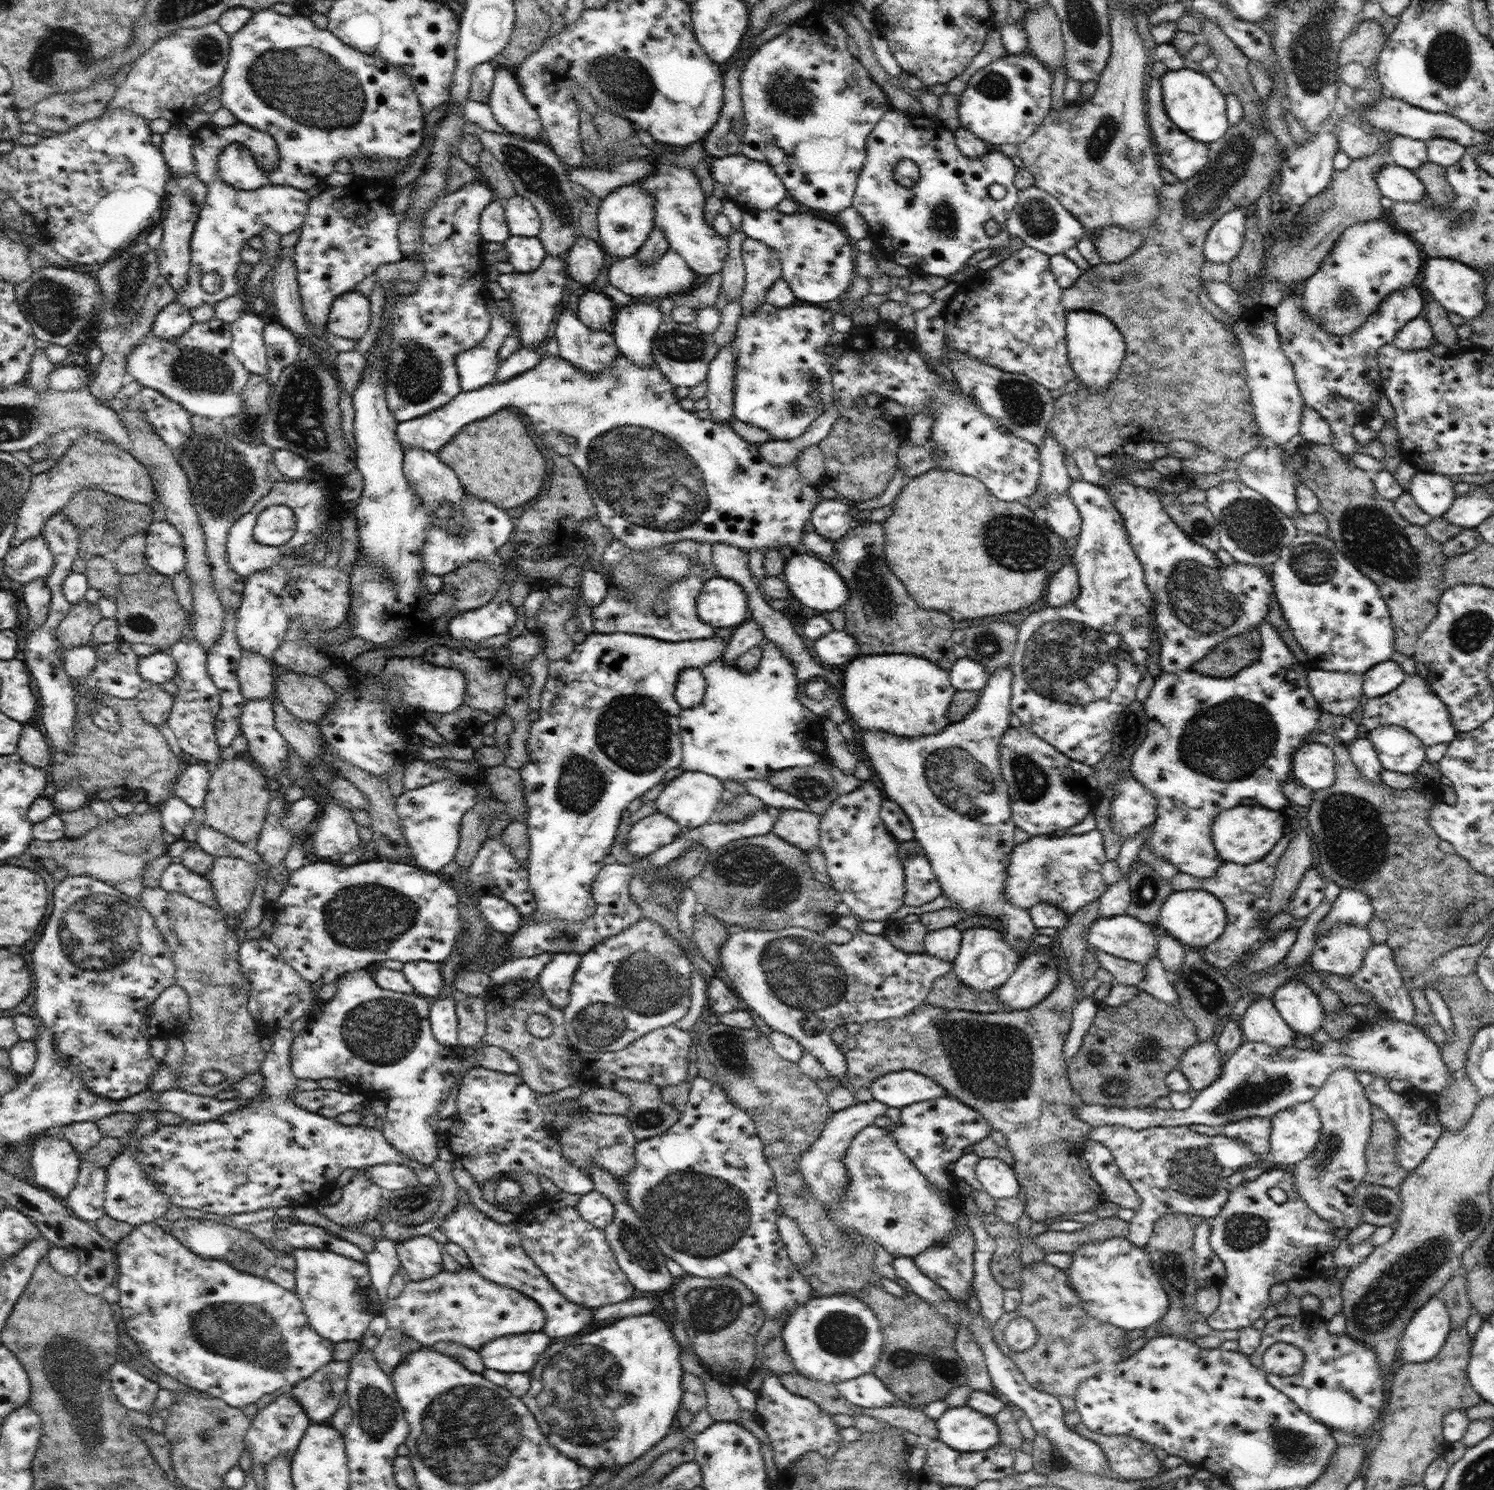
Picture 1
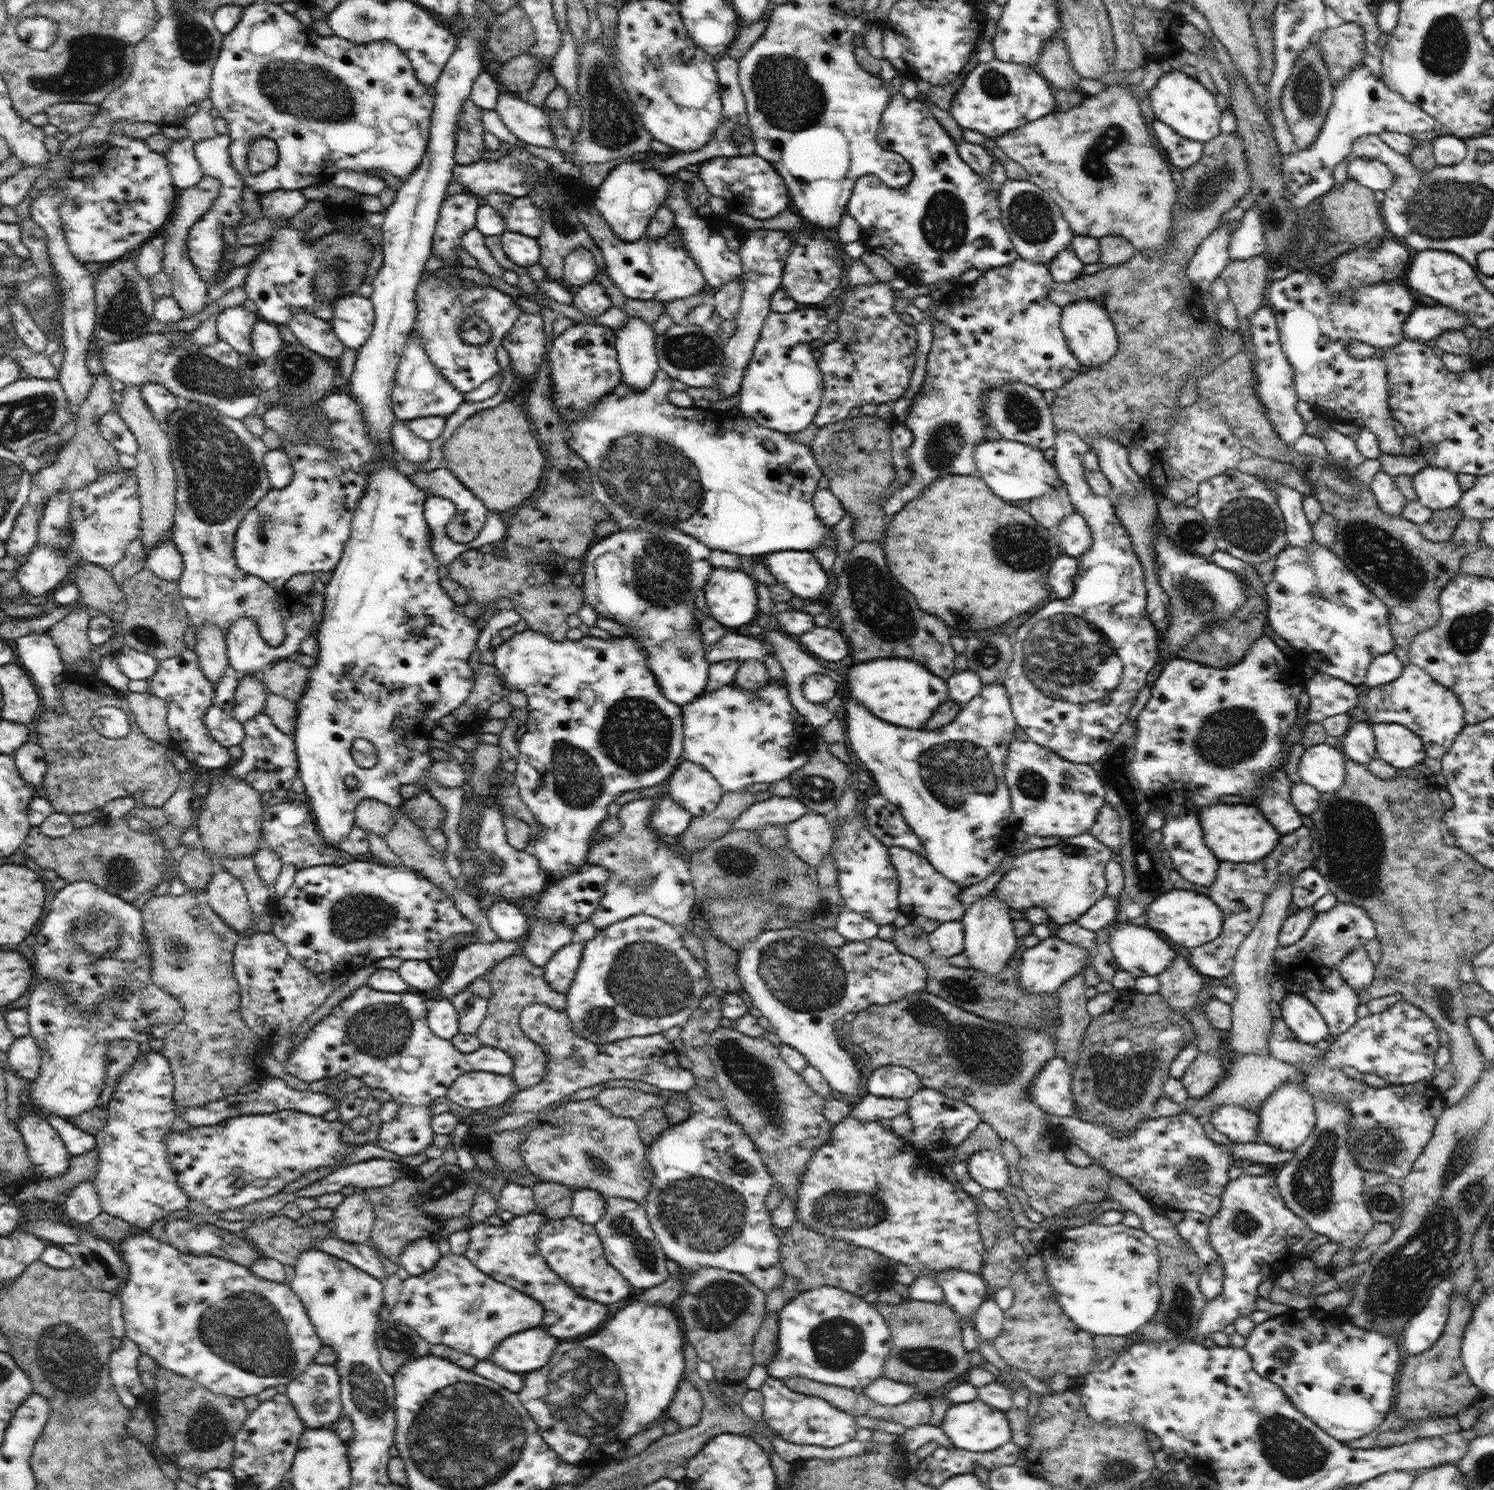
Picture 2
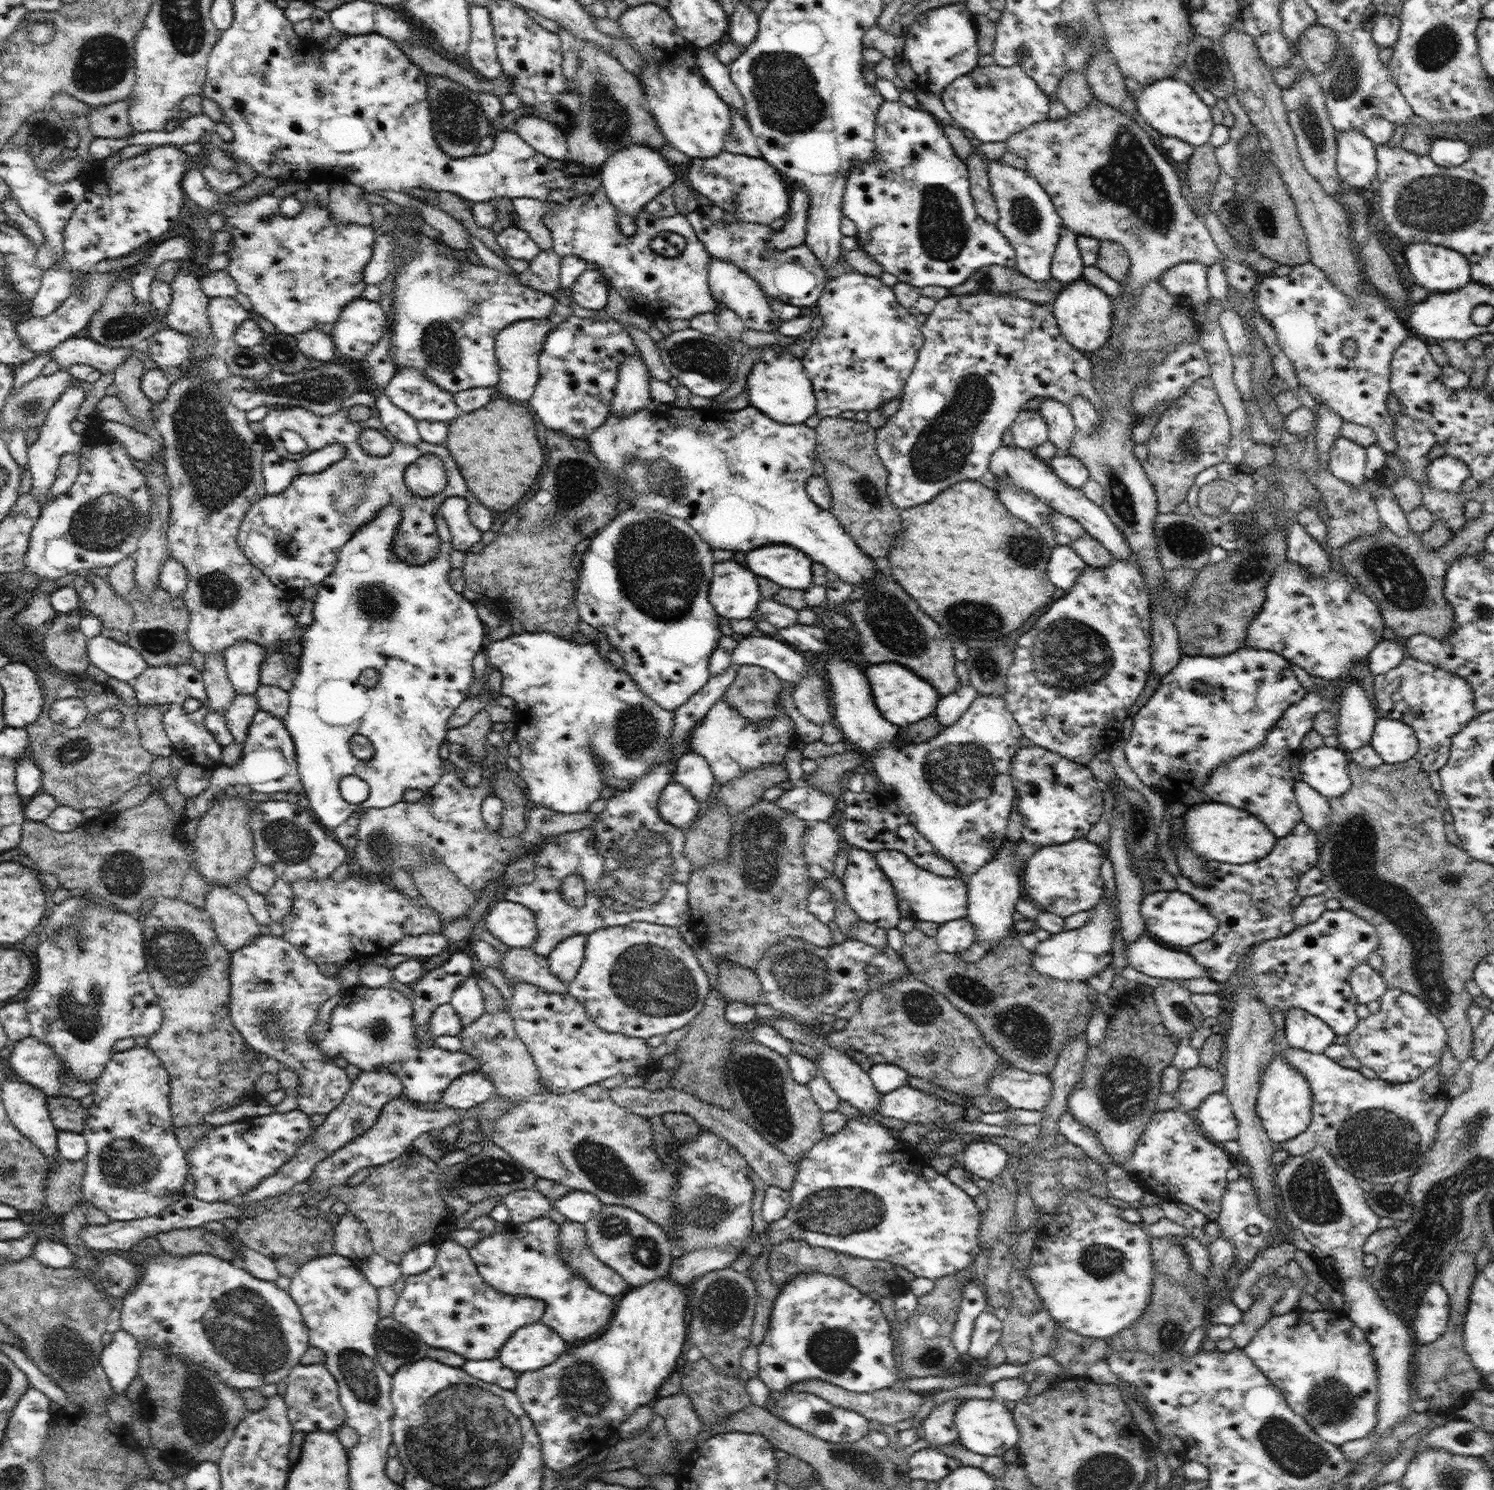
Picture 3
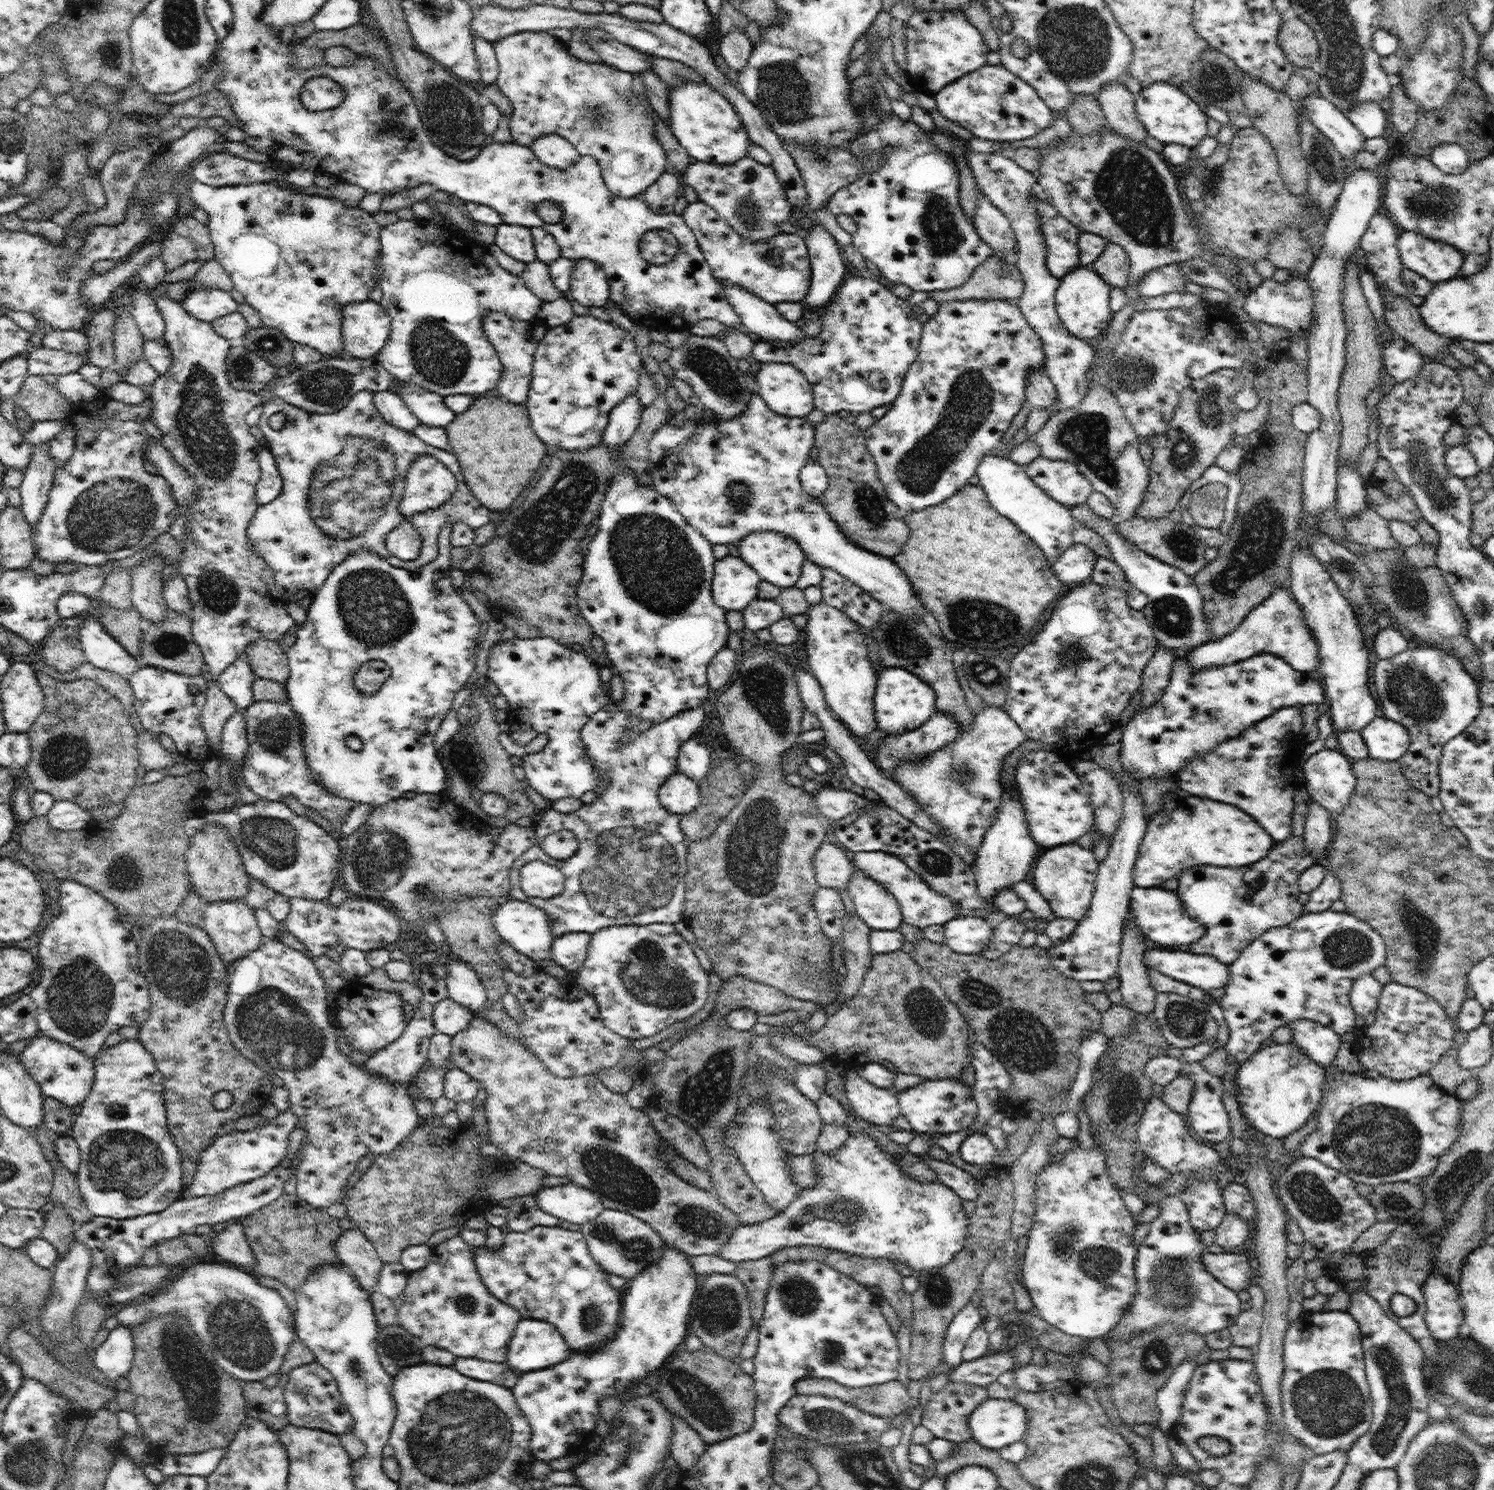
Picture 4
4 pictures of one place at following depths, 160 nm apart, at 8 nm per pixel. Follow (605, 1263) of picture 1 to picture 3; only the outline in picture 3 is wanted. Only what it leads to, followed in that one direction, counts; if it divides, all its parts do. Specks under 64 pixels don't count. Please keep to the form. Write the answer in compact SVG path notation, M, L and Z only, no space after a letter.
M572 1221L562 1224L559 1252L571 1270L584 1276L594 1290L613 1297L631 1288L619 1273L592 1252L586 1240L584 1224Z

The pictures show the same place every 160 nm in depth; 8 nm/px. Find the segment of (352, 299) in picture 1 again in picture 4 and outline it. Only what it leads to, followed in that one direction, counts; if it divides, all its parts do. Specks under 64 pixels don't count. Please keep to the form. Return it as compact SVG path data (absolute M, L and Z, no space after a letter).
M373 300L350 303L343 308L343 350L349 358L379 354L391 331L391 318L384 306Z

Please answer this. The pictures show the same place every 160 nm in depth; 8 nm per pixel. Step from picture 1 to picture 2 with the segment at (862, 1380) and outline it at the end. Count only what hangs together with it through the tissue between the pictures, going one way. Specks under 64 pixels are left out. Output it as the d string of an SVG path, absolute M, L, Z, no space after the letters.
M880 1376L865 1386L863 1392L868 1398L882 1405L896 1406L909 1401L917 1393L918 1386L904 1384L890 1378Z

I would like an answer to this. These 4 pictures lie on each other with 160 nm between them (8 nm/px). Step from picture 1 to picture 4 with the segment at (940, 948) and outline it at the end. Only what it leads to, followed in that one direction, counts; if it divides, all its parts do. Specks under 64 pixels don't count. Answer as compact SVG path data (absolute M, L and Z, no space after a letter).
M958 915L943 925L945 943L958 954L978 954L990 944L993 929L985 918Z

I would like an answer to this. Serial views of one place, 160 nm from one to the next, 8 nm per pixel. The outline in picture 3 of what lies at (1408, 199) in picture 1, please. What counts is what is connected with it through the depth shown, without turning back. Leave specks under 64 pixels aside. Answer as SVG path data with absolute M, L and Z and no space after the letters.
M1360 131L1335 133L1338 175L1345 186L1360 192L1377 178L1376 145Z

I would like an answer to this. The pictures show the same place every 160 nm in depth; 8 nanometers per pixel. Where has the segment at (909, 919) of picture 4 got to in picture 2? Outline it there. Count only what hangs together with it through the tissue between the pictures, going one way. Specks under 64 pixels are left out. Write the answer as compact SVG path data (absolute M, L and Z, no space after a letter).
M889 847L889 853L899 878L898 898L902 914L911 920L917 916L927 916L941 923L961 920L966 906L958 899L962 887L957 882L940 874L925 856L917 852L902 847Z

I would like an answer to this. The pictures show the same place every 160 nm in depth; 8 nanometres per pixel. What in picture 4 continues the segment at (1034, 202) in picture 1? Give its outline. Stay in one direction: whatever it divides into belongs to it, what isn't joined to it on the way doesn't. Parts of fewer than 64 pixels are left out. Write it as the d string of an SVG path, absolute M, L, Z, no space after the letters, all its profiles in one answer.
M970 148L964 150L968 166L974 174L979 190L1004 215L1008 217L1018 243L1017 258L1014 265L1019 269L1025 283L1022 296L1015 300L1028 324L1039 334L1045 350L1044 372L1054 383L1057 398L1062 407L1074 408L1084 400L1089 388L1089 369L1095 360L1095 348L1085 339L1078 338L1068 332L1055 309L1055 292L1059 280L1052 277L1046 268L1047 250L1043 230L1036 215L1036 206L1032 204L1032 188L1037 182L1034 175L1017 166L1008 155L1000 153L980 154Z

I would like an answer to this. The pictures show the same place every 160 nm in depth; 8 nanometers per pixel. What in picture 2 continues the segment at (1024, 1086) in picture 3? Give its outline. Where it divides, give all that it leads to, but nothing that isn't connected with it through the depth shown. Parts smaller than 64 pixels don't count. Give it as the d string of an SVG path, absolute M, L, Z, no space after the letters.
M1057 1054L1035 1076L1030 1086L1030 1098L1050 1115L1076 1117L1076 1107L1071 1092L1071 1066Z

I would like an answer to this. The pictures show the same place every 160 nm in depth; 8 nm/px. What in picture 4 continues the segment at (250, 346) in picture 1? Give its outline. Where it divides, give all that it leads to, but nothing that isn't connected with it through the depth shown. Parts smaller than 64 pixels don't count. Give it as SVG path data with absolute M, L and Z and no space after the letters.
M194 278L186 282L191 283L191 290L180 302L192 316L211 323L238 310L239 304L230 291L202 286Z

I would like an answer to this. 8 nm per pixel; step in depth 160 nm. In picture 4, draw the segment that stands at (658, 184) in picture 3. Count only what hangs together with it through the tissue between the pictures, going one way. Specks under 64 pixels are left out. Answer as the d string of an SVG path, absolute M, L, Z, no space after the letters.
M522 31L510 34L500 40L495 40L493 45L499 64L499 75L497 76L495 84L513 104L511 117L509 118L509 128L513 141L516 142L516 144L530 147L532 142L534 142L536 138L540 138L540 136L546 136L546 134L552 133L562 136L562 138L568 140L569 144L572 144L573 148L578 151L581 156L592 156L592 158L598 162L598 165L601 168L601 176L603 177L607 188L610 190L610 193L623 198L642 196L642 193L646 191L646 188L651 184L654 184L656 180L660 179L662 173L669 170L666 152L664 152L662 146L660 146L660 142L658 141L658 138L656 138L656 133L654 133L654 110L647 99L642 81L636 73L624 72L618 68L612 68L602 62L590 63L576 59L576 57L571 56L568 53L566 42L547 33L547 31Z

